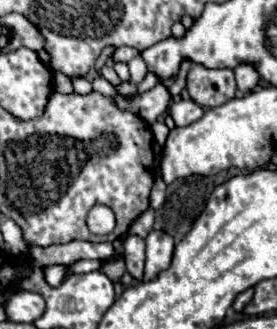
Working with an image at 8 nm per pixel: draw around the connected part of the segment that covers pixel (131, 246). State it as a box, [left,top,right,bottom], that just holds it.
[124,236,144,280]

